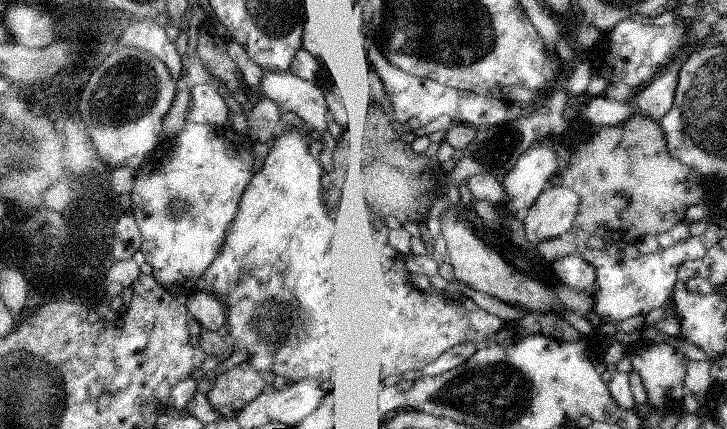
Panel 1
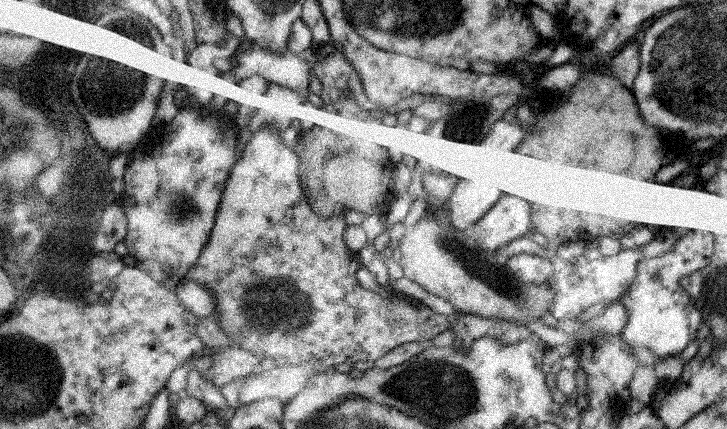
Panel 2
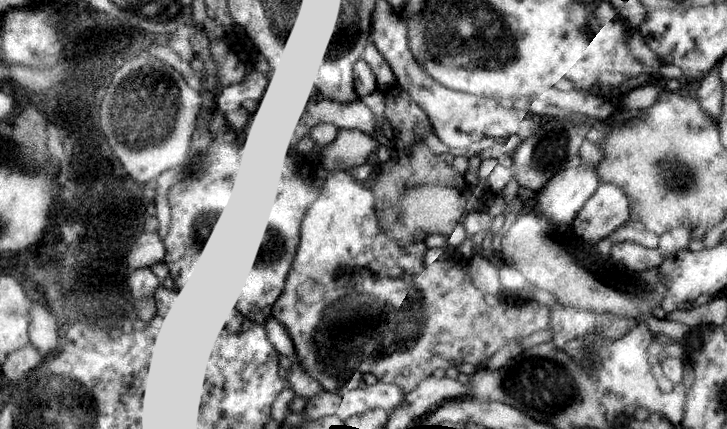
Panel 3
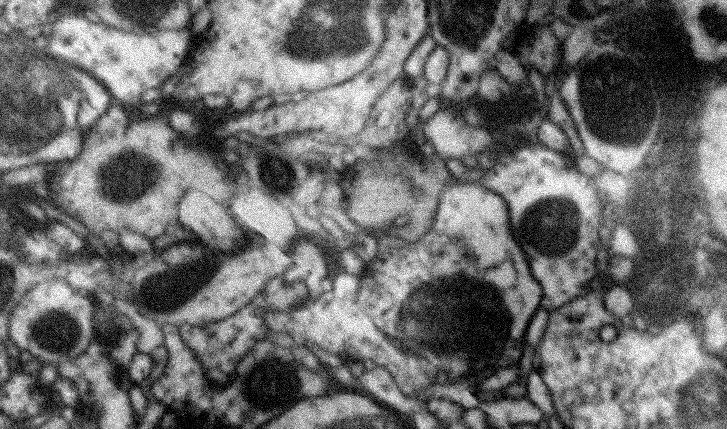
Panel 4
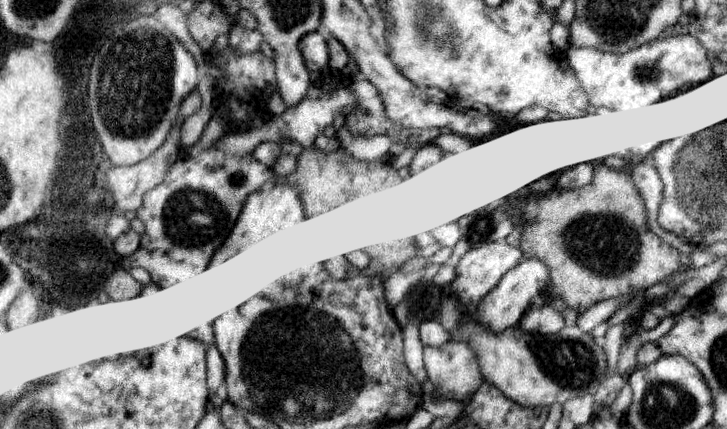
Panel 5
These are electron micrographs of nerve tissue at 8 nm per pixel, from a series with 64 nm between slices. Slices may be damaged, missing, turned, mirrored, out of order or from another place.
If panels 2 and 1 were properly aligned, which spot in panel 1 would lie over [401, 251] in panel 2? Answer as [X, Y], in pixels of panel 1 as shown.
[448, 252]

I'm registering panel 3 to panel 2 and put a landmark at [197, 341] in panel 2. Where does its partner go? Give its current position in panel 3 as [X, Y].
[285, 381]

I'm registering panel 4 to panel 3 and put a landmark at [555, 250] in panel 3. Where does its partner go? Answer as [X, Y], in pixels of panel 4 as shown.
[251, 249]

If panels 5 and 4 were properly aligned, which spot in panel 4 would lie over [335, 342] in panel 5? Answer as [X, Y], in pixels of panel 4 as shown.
[419, 302]

